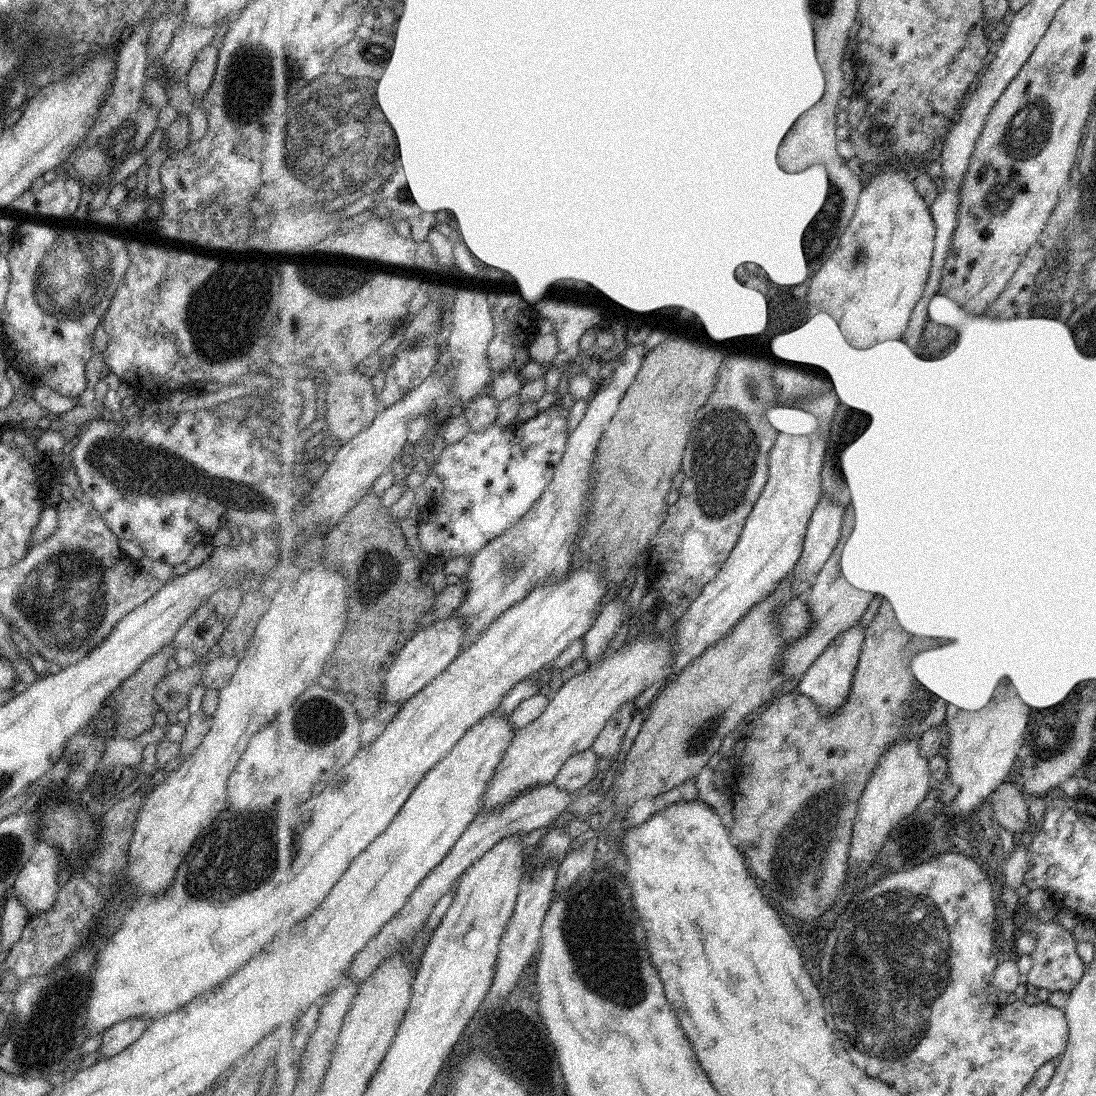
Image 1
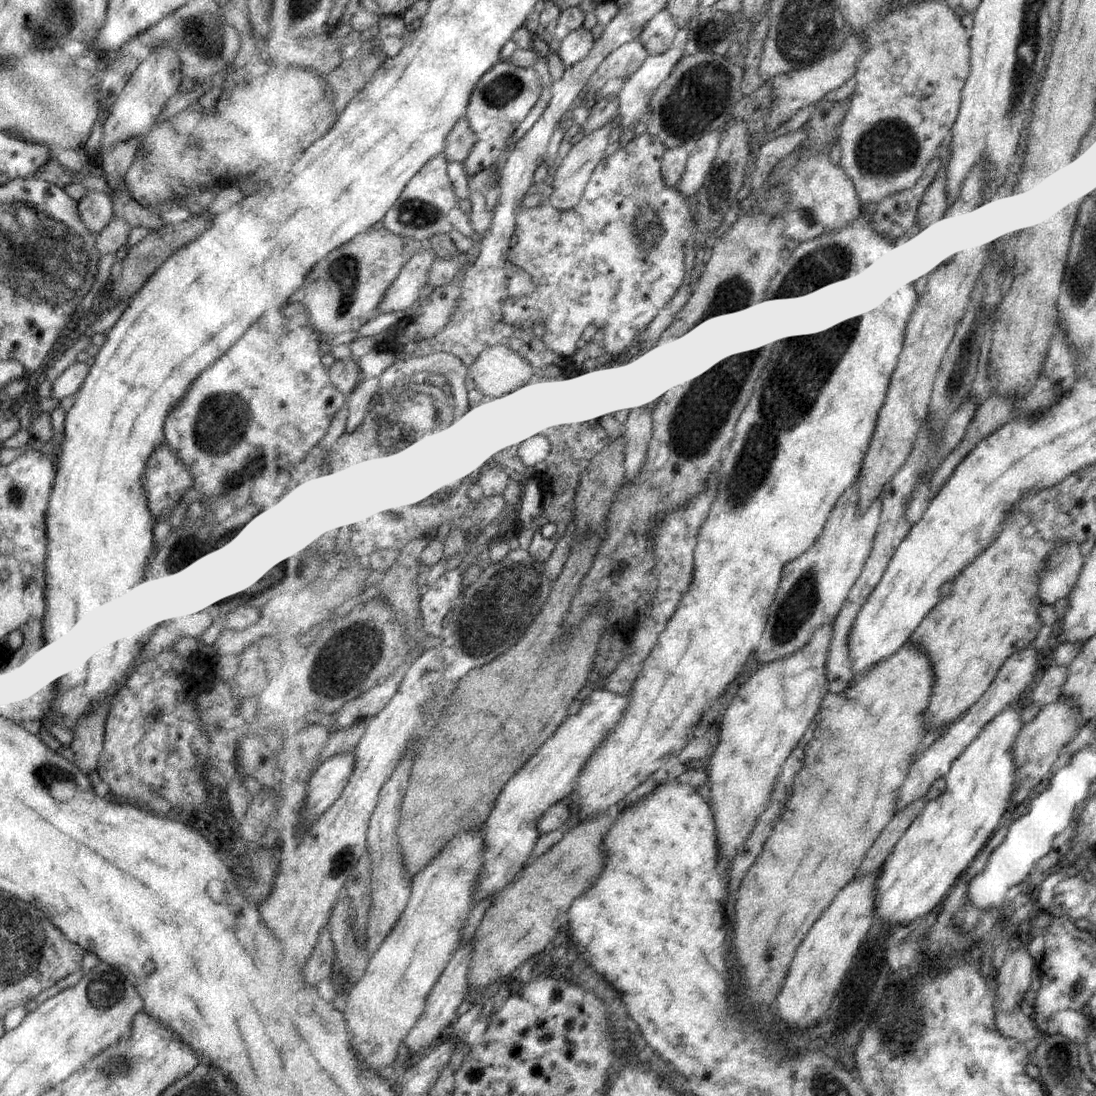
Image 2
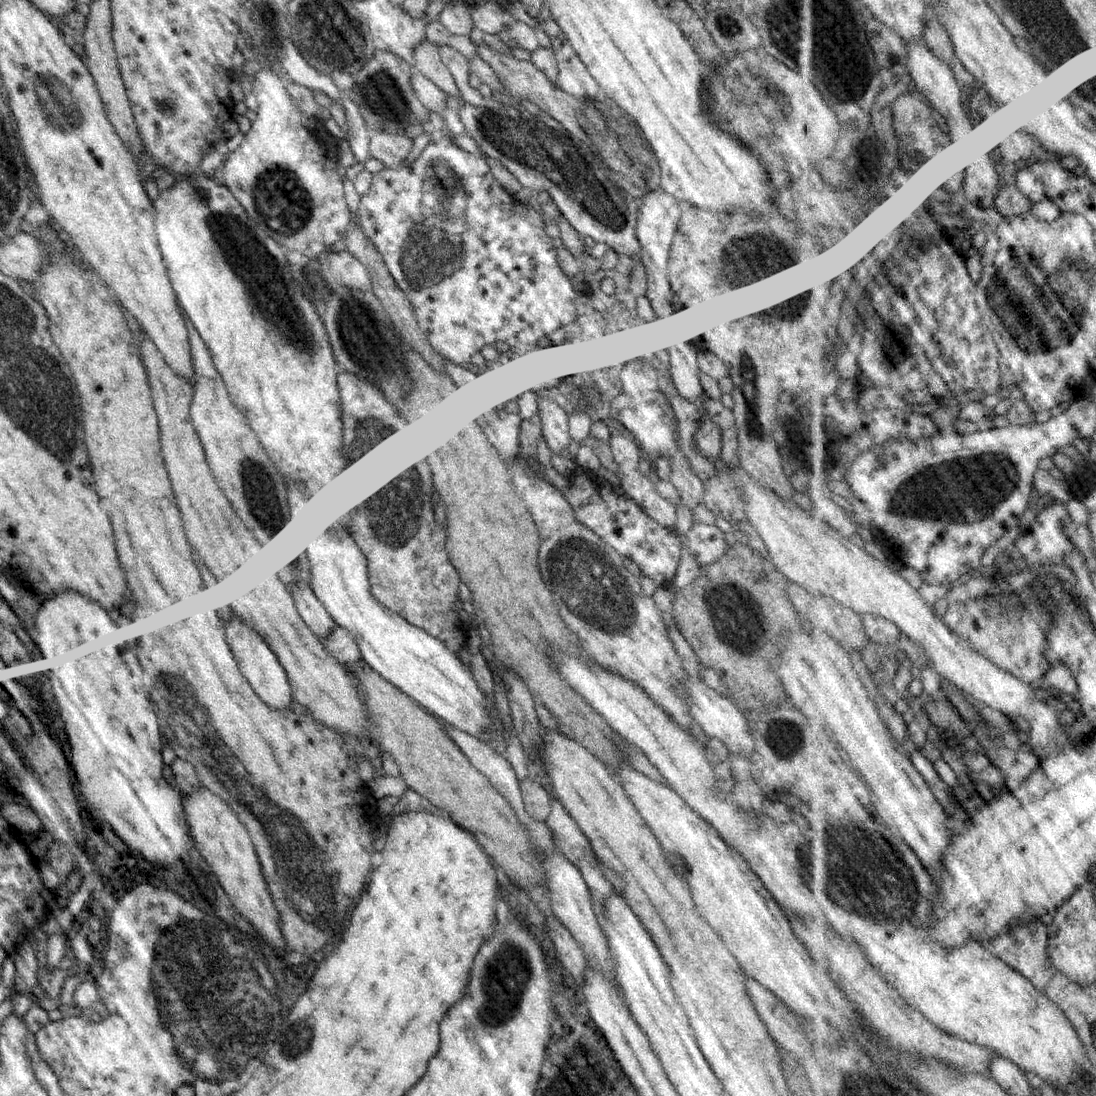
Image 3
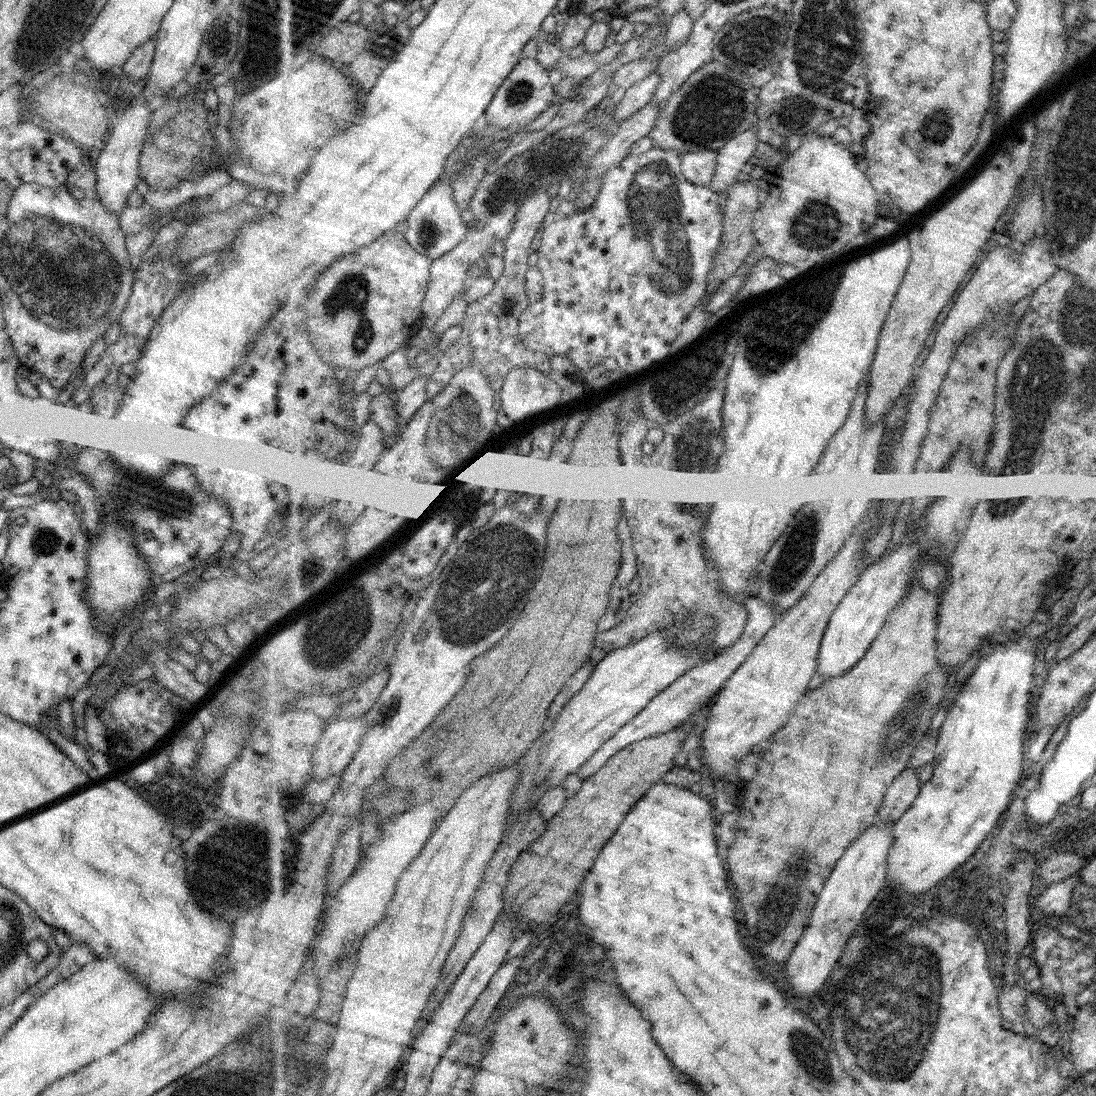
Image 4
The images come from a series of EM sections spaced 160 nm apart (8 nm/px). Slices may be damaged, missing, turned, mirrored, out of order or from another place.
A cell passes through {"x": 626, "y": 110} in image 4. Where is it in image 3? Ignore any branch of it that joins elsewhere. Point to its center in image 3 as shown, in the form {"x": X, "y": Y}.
{"x": 425, "y": 61}

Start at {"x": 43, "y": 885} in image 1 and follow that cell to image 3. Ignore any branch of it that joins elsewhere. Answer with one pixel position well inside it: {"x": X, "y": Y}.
{"x": 1082, "y": 939}

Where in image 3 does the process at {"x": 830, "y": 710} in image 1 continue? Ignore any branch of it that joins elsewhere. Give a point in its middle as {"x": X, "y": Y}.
{"x": 257, "y": 665}

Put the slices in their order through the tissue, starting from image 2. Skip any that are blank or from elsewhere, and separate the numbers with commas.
2, 4, 3, 1

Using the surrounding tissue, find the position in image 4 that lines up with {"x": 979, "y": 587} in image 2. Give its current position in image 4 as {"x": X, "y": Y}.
{"x": 968, "y": 574}

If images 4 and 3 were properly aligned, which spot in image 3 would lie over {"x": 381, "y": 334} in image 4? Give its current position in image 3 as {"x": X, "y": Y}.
{"x": 731, "y": 344}

